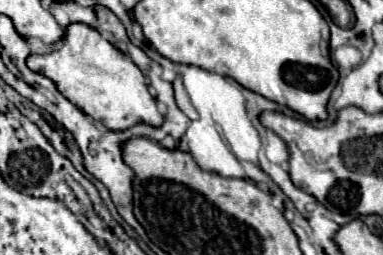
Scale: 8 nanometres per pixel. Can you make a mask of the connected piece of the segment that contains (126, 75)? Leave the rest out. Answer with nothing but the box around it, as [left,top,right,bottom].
[27,24,163,130]

